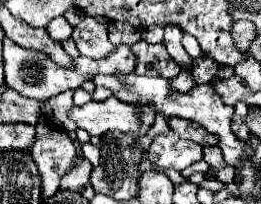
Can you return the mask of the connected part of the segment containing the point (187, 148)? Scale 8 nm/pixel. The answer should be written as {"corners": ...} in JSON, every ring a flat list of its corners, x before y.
{"corners":[[174,132,166,136,160,134,152,140,148,160,160,168,174,168,182,172,186,166,202,160,202,146,192,140,174,136]]}

